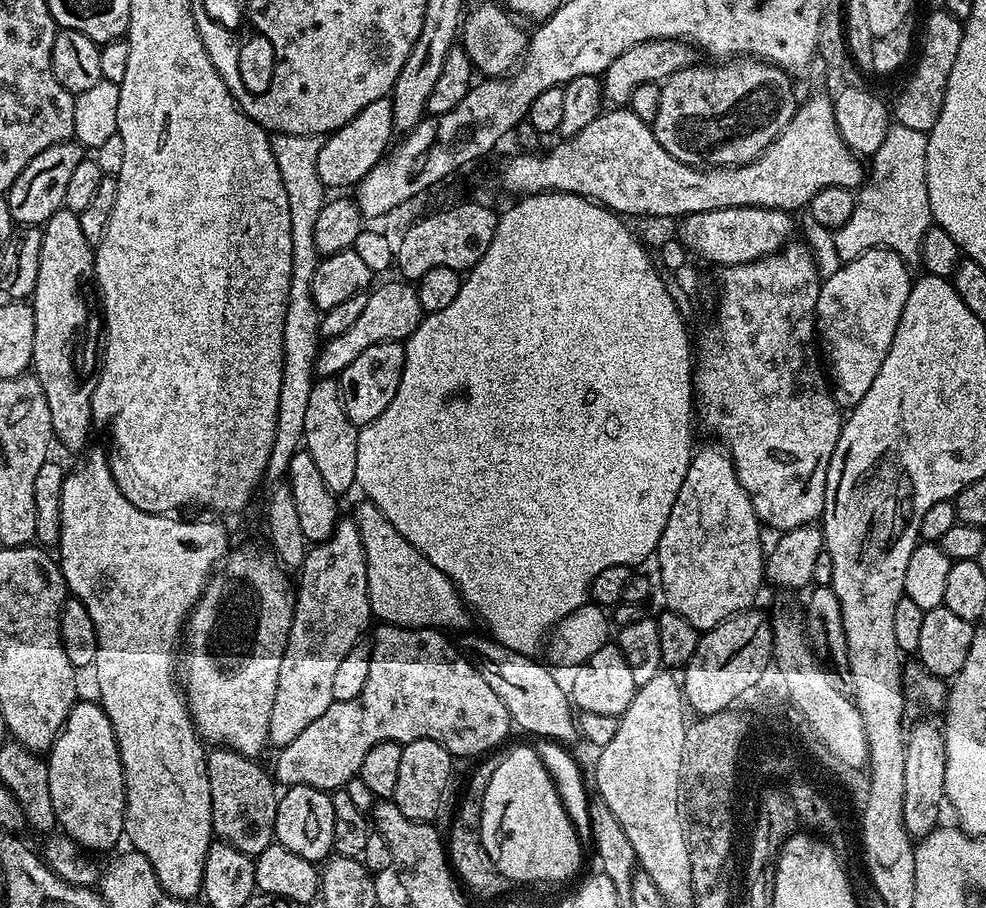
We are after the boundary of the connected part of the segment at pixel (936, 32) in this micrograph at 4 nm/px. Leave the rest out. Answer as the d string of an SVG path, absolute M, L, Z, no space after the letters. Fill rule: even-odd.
M943 10L932 12L928 16L928 33L924 36L924 45L920 48L920 61L912 72L912 77L904 84L904 89L896 96L896 105L890 108L895 123L910 126L910 130L929 132L942 114L942 102L946 94L946 82L950 78L950 69L954 67L954 57L958 55L958 46L962 46L964 25Z

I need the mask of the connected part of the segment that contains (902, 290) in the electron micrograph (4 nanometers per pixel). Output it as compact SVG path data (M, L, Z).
M888 248L868 249L861 256L841 263L839 267L841 268L837 272L823 277L816 307L816 331L826 368L835 388L836 403L841 409L851 410L855 404L862 402L878 370L882 370L882 362L886 362L894 330L898 330L900 311L902 306L906 306L906 298L912 289L912 280L908 276L909 265L899 254Z

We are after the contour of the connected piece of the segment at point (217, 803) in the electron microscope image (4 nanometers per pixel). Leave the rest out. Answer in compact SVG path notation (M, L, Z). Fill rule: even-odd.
M217 746L207 753L206 774L210 782L212 831L217 841L242 850L247 856L258 857L274 842L276 834L276 802L278 788L273 777L256 765L251 756L243 756L233 748Z

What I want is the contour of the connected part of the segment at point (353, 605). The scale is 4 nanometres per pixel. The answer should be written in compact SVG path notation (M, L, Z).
M337 519L332 536L313 543L307 549L298 579L300 584L298 580L298 587L294 592L292 625L282 666L278 666L278 690L274 694L274 710L270 714L268 742L276 750L294 742L294 738L298 738L298 734L302 734L302 730L306 730L310 722L315 722L322 718L322 714L326 714L326 710L334 702L334 670L338 670L342 658L346 658L346 654L350 654L350 650L354 650L354 646L361 643L363 636L360 635L364 631L367 633L373 623L374 617L368 597L366 554L355 519Z

